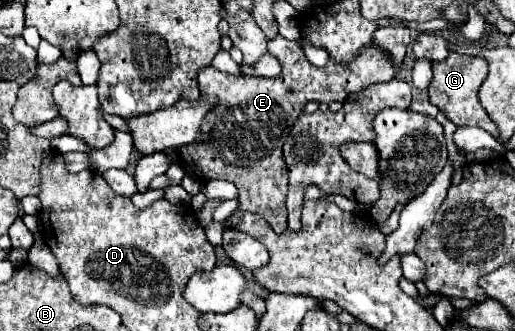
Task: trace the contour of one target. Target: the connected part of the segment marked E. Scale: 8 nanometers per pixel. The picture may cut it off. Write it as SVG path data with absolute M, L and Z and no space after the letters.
M276 36L268 40L268 52L274 54L282 64L282 74L278 78L256 78L256 76L230 76L212 66L206 66L198 74L198 86L202 92L214 92L220 102L216 110L208 112L202 122L206 134L200 146L182 146L182 164L192 172L200 174L202 180L232 180L238 186L238 200L242 210L252 210L262 216L274 232L284 232L288 228L286 220L286 190L288 190L288 170L282 158L282 144L292 128L292 122L304 110L308 100L318 102L344 102L348 94L360 92L364 86L374 82L392 80L396 70L388 58L376 50L376 46L366 46L350 68L336 66L332 60L326 68L312 66L298 42Z

